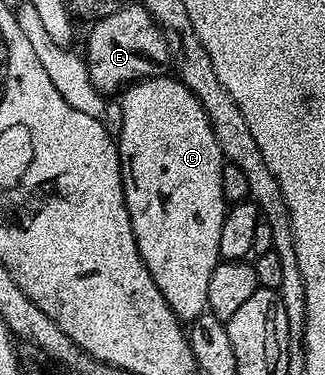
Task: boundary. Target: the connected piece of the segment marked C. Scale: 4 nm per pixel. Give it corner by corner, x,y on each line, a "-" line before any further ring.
175,77
142,79
131,84
120,97
120,135
118,131
120,172
122,173
122,185
124,186
124,203
128,206
128,212
130,213
138,253
142,257
146,269
150,269
150,277
154,277
154,285
158,285
162,297
166,297
166,305
170,305
170,309
177,319
191,321
206,311
208,305
206,289
210,286
210,273
214,273
216,264
221,262
218,240
222,233
222,221
226,210
226,200
222,193
222,173
226,166
226,160
222,149
218,145
218,137
214,137
214,129
206,117
206,109
202,109
198,97
194,97
194,93
190,93
190,89
186,89
186,85
182,85
179,79

